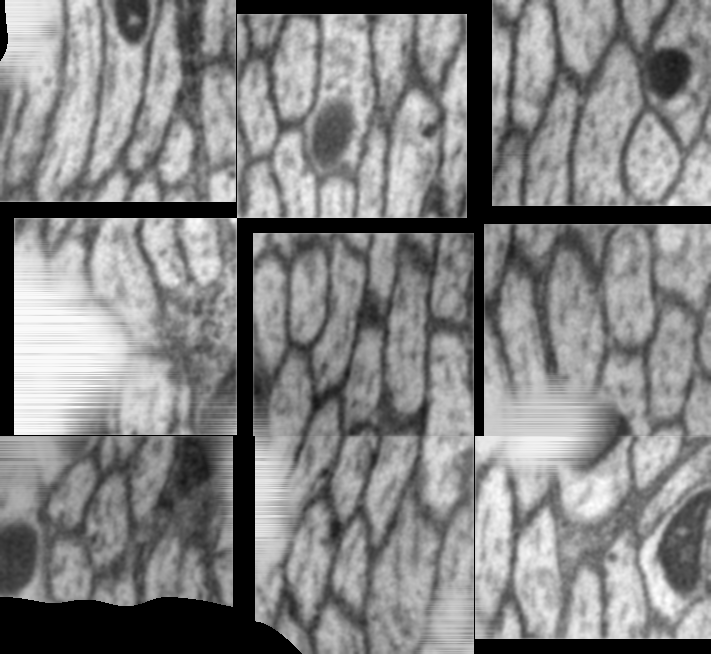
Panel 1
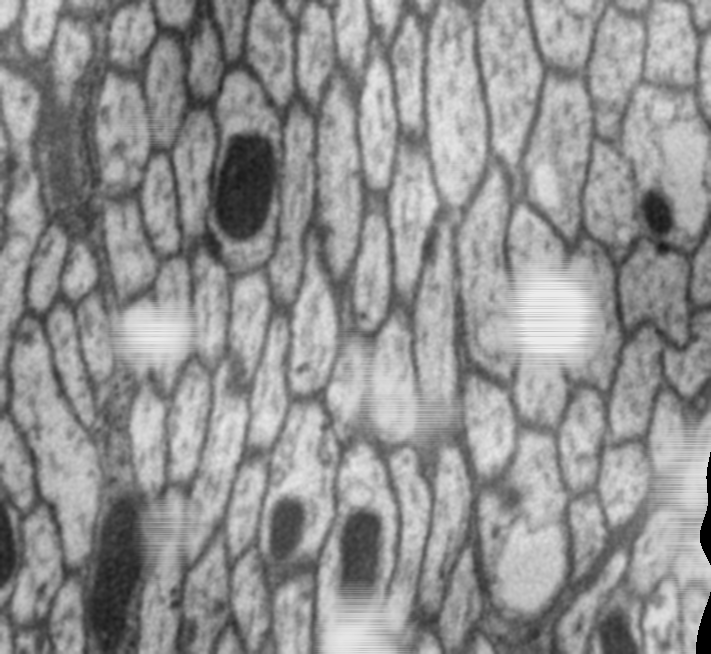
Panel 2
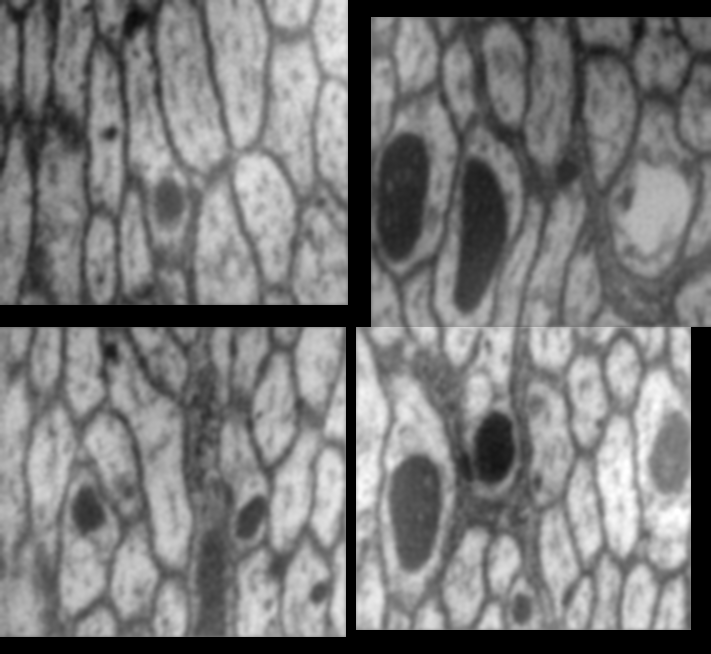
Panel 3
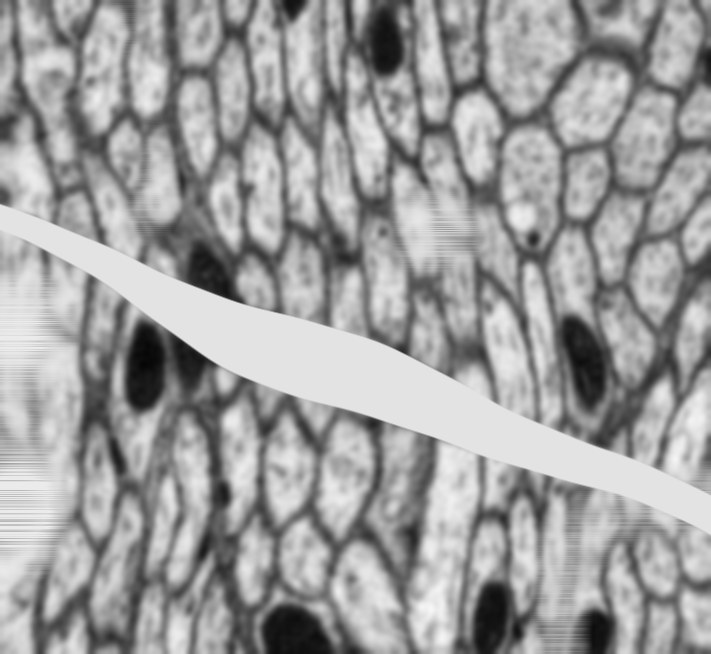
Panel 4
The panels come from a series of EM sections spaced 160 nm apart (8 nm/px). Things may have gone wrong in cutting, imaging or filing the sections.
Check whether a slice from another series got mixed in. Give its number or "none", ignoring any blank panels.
none

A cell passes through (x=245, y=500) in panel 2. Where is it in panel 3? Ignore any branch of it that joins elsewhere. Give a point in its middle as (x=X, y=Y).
(x=327, y=524)

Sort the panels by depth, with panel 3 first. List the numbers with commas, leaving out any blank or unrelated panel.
3, 2, 1, 4

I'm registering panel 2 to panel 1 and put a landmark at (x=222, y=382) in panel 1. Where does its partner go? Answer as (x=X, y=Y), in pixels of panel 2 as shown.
(x=110, y=475)

